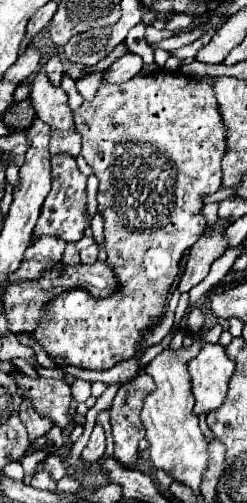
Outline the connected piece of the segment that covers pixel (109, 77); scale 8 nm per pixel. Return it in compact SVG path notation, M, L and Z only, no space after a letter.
M128 53L110 65L110 69L104 73L102 83L126 83L134 75L138 75L140 69L142 69L142 59L134 53Z

